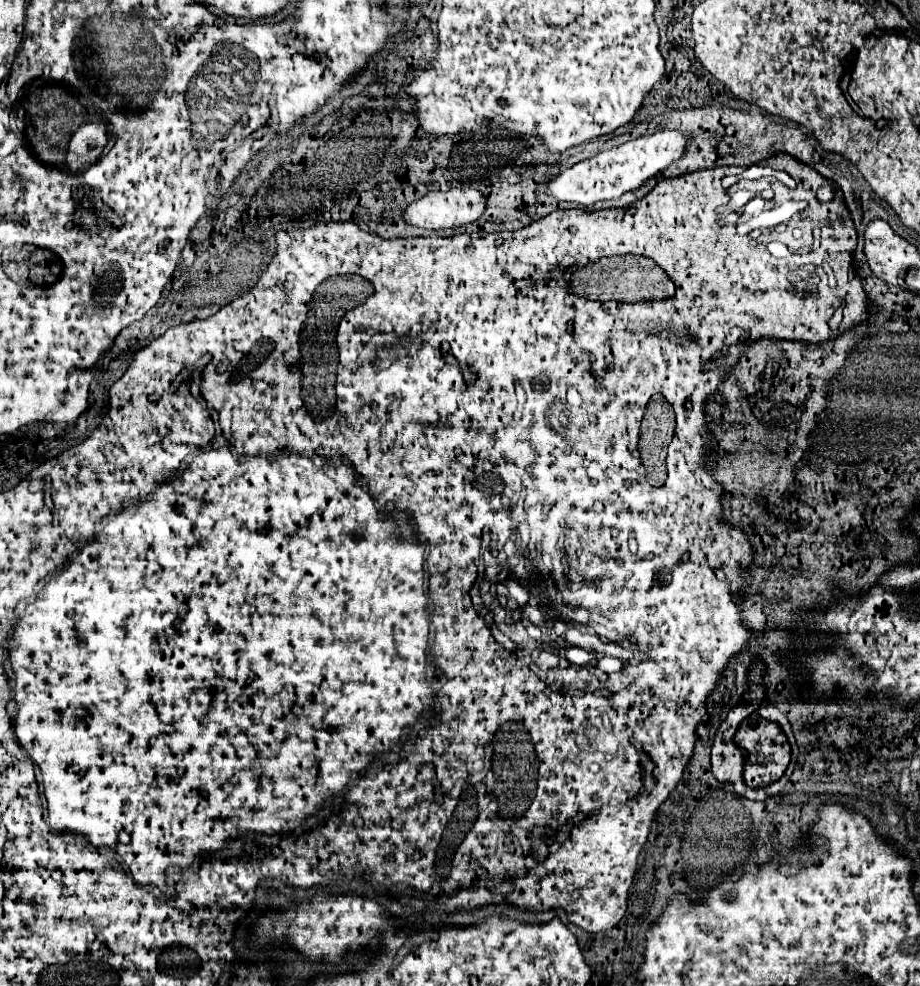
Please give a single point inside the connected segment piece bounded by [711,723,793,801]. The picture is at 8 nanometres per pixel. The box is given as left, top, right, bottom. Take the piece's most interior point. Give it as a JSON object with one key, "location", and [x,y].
{"location":[727,760]}

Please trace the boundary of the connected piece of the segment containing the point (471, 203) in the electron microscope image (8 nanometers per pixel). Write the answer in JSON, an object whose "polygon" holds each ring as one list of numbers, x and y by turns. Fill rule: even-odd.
{"polygon":[[475,189,431,191,411,203,403,213,405,221,425,229,461,227,483,215,485,197]]}

